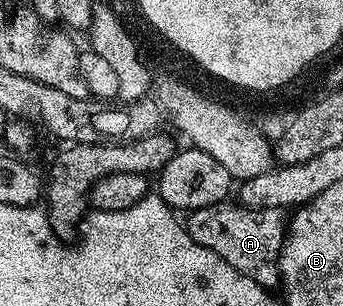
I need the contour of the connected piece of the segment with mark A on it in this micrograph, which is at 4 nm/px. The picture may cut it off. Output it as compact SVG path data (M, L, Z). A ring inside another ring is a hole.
M225 200L216 206L207 206L187 215L188 235L202 248L214 252L226 264L250 276L259 286L275 287L280 280L280 250L284 246L286 218L278 210L251 210L248 206Z

